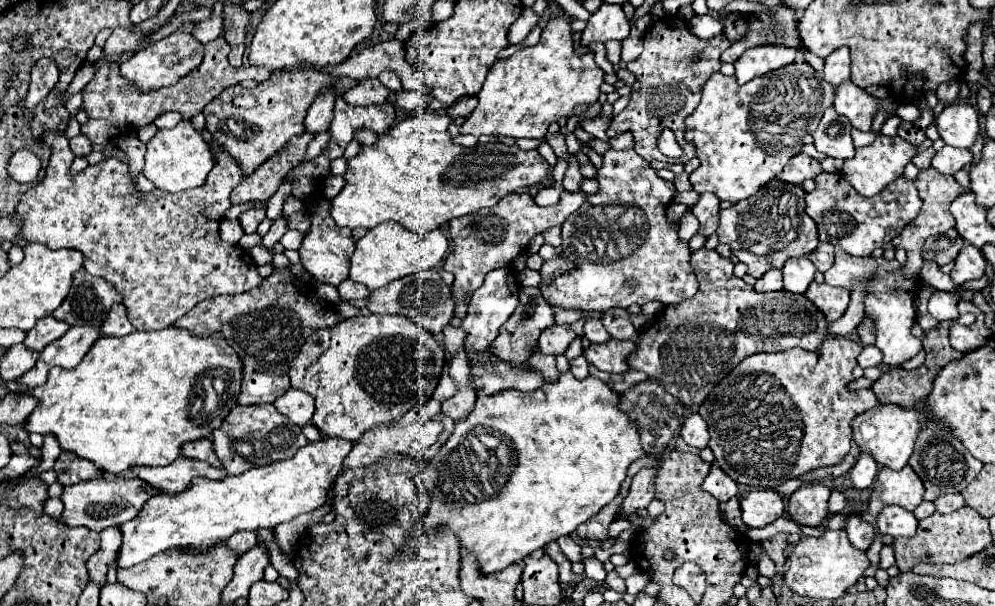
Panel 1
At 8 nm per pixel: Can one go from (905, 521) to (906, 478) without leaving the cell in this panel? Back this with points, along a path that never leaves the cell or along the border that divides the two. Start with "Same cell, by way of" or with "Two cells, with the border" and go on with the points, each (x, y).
Two cells, with the border (876, 527), (876, 519), (878, 518), (879, 512), (886, 509), (886, 507), (899, 505), (900, 507), (903, 507), (905, 510), (914, 512)

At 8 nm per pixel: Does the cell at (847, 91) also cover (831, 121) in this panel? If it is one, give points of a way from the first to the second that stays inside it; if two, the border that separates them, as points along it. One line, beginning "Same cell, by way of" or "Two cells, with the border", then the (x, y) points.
Two cells, with the border (833, 106), (834, 109), (838, 113), (840, 113), (840, 115), (844, 115), (844, 117), (847, 117), (849, 119), (849, 122), (853, 125), (853, 127)

